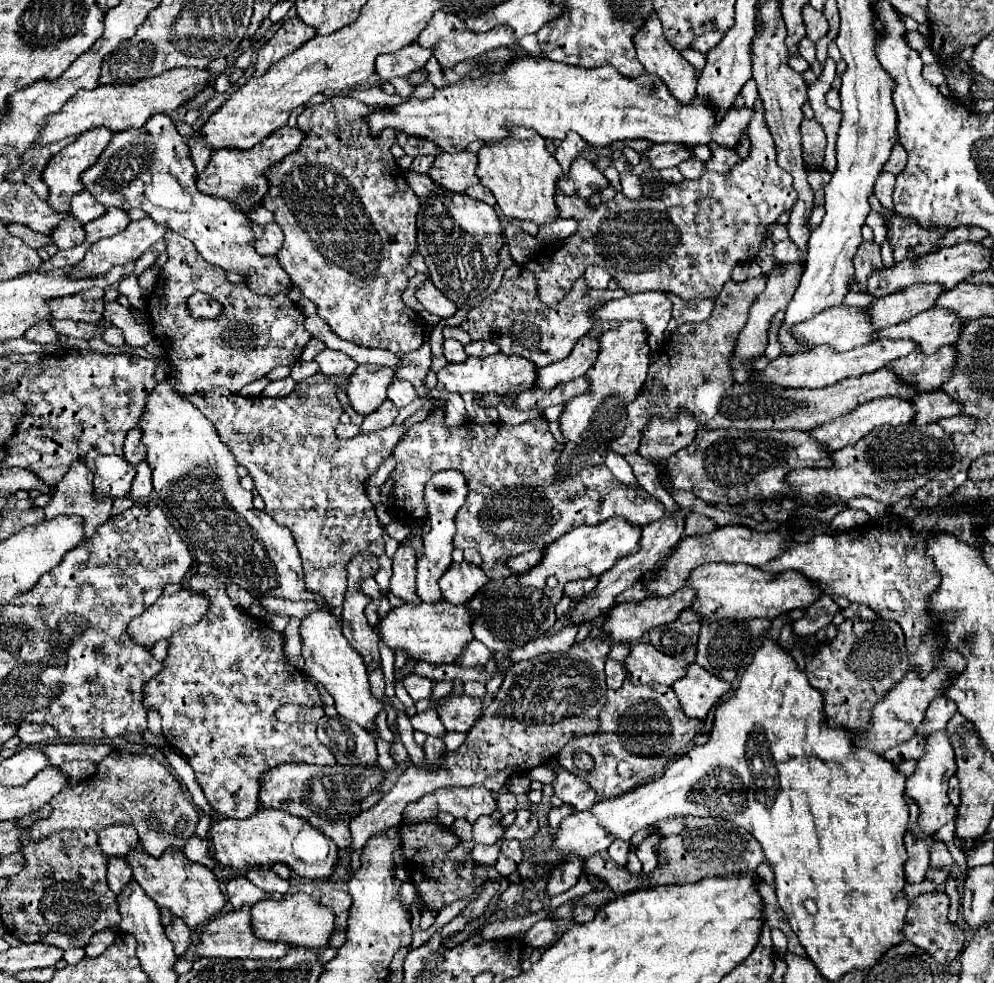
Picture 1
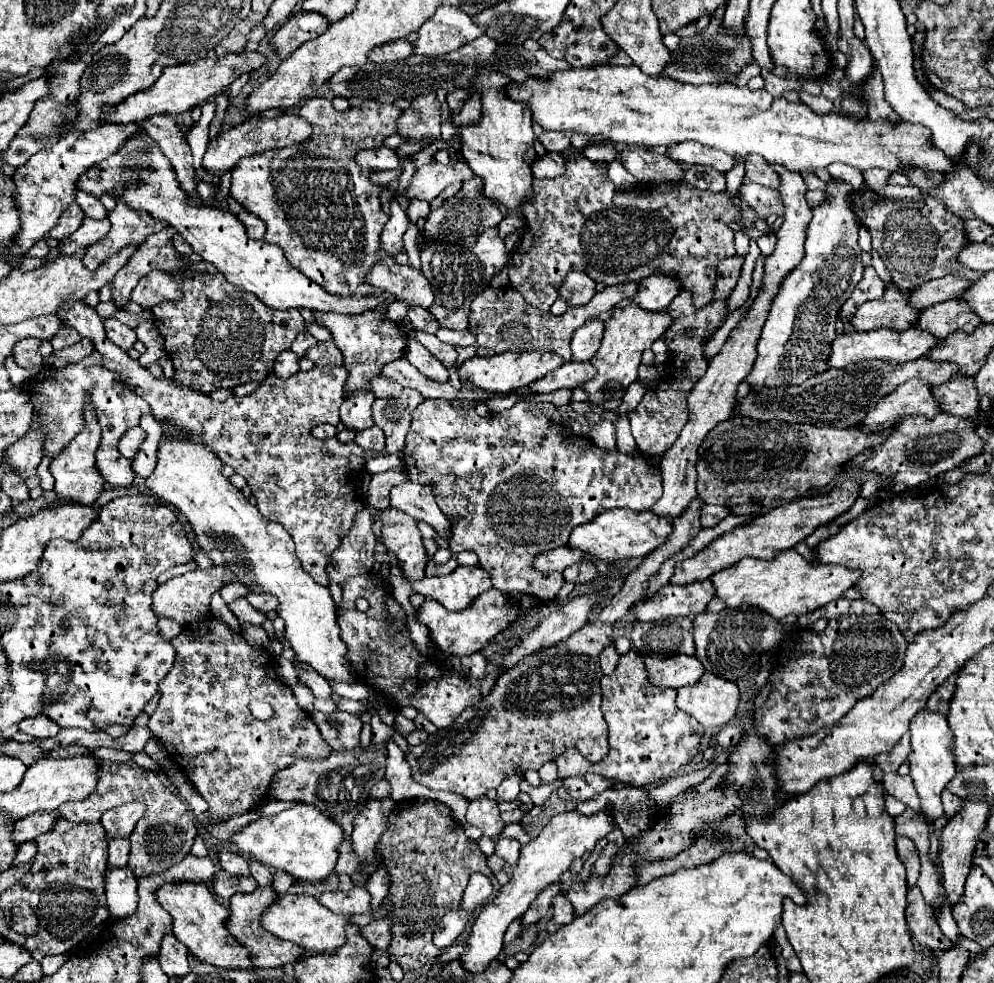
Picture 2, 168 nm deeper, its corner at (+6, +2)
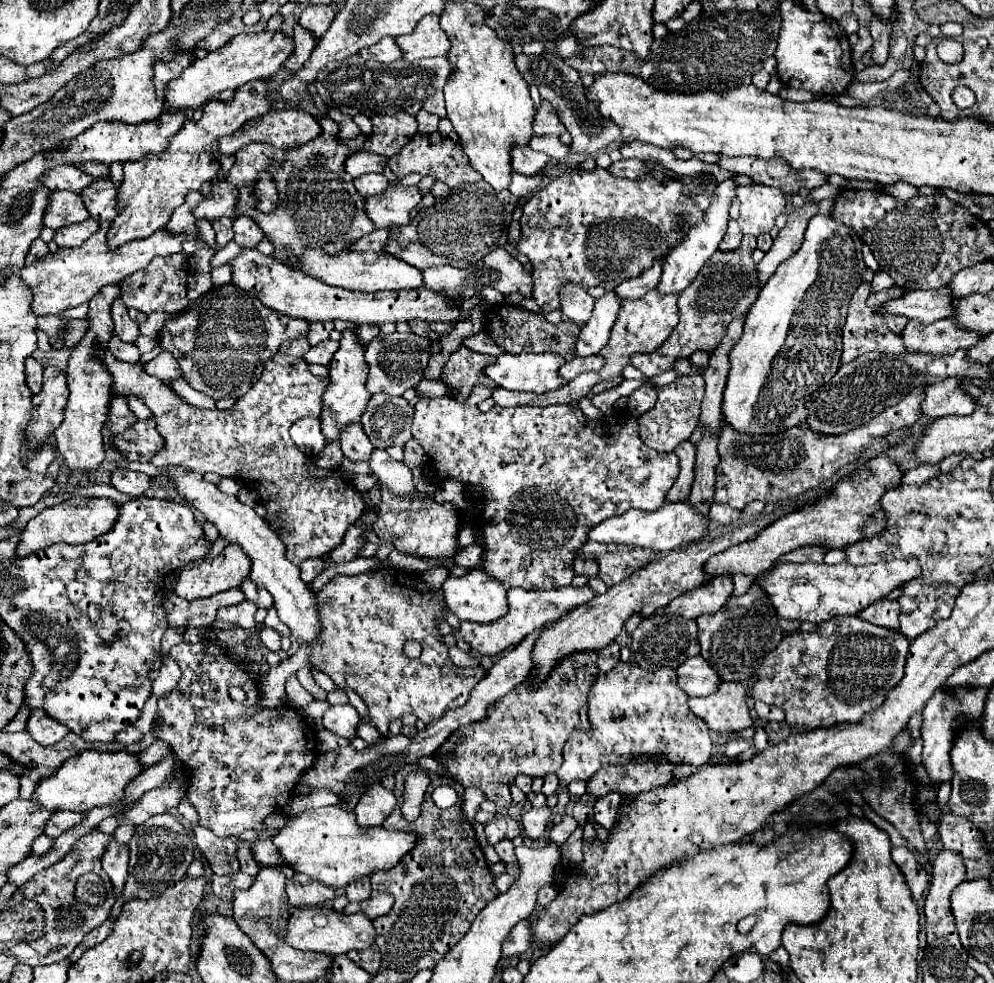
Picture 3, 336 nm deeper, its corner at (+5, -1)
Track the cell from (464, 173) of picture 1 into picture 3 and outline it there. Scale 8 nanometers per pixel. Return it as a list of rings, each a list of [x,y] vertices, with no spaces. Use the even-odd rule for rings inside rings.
[[[391,187],[379,195],[365,199],[365,213],[377,229],[391,229],[393,225],[409,225],[409,211],[421,201],[417,187]]]

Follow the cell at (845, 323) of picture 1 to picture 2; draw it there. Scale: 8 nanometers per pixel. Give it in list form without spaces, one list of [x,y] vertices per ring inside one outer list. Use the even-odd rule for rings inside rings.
[[[888,284],[882,298],[864,302],[848,320],[838,314],[836,332],[846,334],[846,324],[850,324],[856,332],[880,328],[906,330],[912,326],[912,318],[916,318],[916,310],[908,310],[908,296],[900,294],[894,284]]]

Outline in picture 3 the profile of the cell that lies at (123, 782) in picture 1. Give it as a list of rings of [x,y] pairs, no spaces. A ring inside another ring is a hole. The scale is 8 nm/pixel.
[[[171,813],[153,815],[143,825],[137,825],[137,829],[129,841],[129,851],[131,851],[129,877],[113,905],[111,917],[117,917],[125,903],[129,903],[133,899],[159,897],[161,893],[165,893],[165,889],[169,889],[171,885],[181,881],[185,877],[187,867],[193,861],[193,837],[187,835],[185,825],[179,823],[179,819],[173,817]]]

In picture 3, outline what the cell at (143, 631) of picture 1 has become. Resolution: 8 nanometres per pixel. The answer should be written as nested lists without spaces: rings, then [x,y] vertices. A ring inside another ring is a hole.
[[[229,543],[213,561],[199,565],[185,565],[175,585],[175,595],[181,599],[211,597],[231,587],[239,587],[251,573],[251,559],[241,545]]]

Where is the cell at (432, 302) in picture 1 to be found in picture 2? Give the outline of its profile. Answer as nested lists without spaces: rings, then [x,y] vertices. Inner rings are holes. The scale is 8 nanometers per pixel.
[[[392,256],[374,266],[372,274],[368,274],[368,284],[380,290],[388,290],[398,300],[404,300],[408,304],[422,308],[430,308],[434,304],[434,292],[424,274],[410,266],[396,264]]]

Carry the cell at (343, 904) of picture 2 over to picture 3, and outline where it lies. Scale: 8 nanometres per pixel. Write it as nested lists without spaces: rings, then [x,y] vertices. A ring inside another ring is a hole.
[[[373,891],[369,901],[349,903],[343,913],[359,913],[359,911],[363,911],[369,919],[377,919],[381,915],[387,915],[391,911],[391,907],[393,907],[393,897],[389,893],[377,893],[377,891]]]

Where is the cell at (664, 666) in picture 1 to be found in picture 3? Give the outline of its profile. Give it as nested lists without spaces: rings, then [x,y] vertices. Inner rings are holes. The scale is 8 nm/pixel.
[[[697,655],[689,657],[679,669],[679,685],[689,697],[705,697],[717,691],[721,685],[721,677],[709,667],[709,663]]]

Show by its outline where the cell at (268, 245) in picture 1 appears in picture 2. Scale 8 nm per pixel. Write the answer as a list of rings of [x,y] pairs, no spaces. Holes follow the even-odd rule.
[[[240,212],[238,218],[246,224],[248,236],[250,236],[252,240],[262,240],[262,238],[264,238],[264,234],[266,234],[266,224],[264,224],[258,216],[254,216],[254,214],[250,214],[250,212]]]

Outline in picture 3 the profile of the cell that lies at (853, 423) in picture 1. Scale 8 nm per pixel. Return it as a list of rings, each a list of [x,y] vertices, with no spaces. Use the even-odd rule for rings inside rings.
[[[949,377],[927,387],[921,407],[923,415],[937,419],[945,415],[969,415],[977,409],[977,403],[973,395],[961,389],[961,381],[957,377]]]

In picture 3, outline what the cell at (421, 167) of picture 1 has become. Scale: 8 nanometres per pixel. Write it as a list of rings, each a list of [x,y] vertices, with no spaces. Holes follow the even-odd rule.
[[[377,173],[361,175],[361,177],[355,179],[355,187],[361,193],[365,193],[365,197],[375,195],[375,193],[383,193],[387,189],[387,177],[385,175],[377,175]]]

